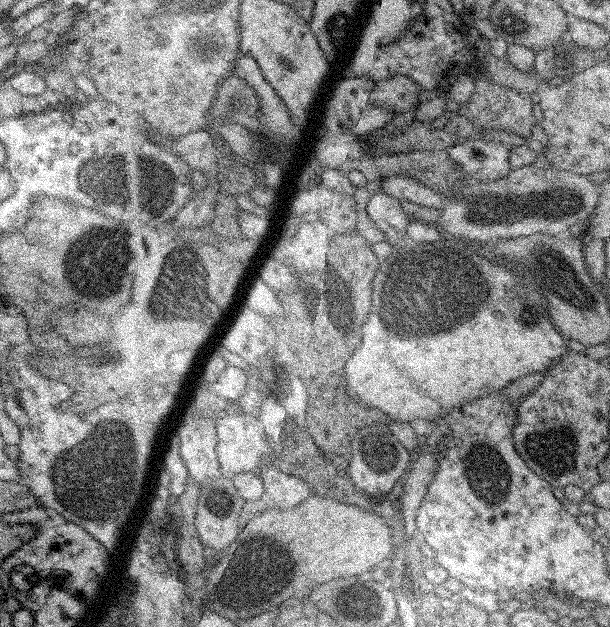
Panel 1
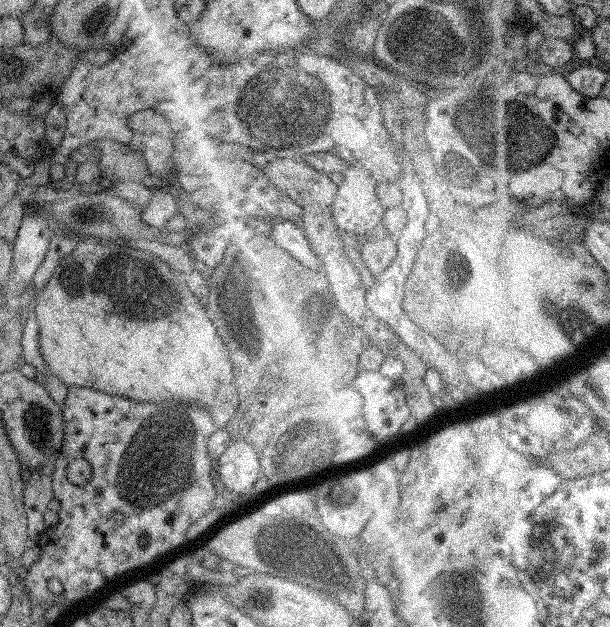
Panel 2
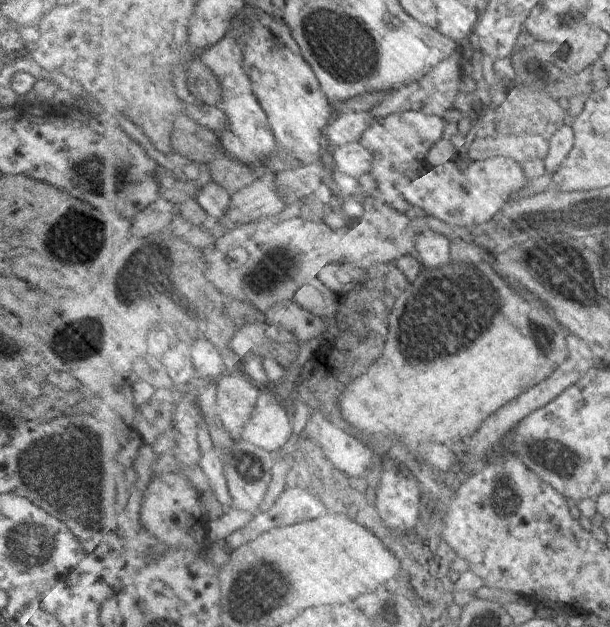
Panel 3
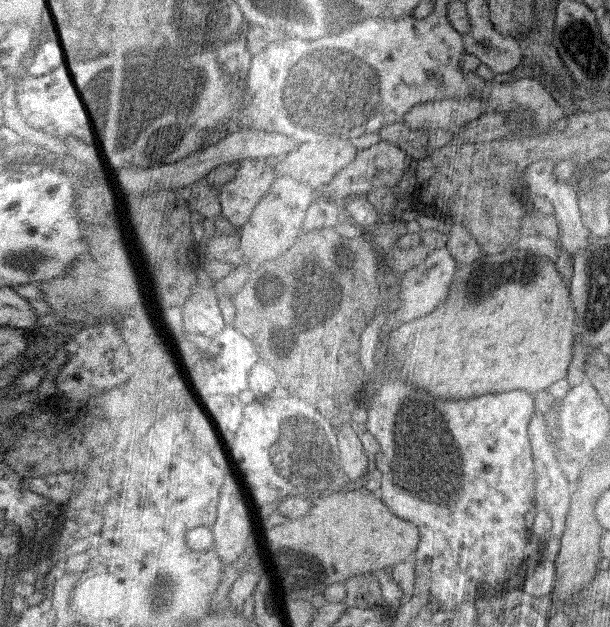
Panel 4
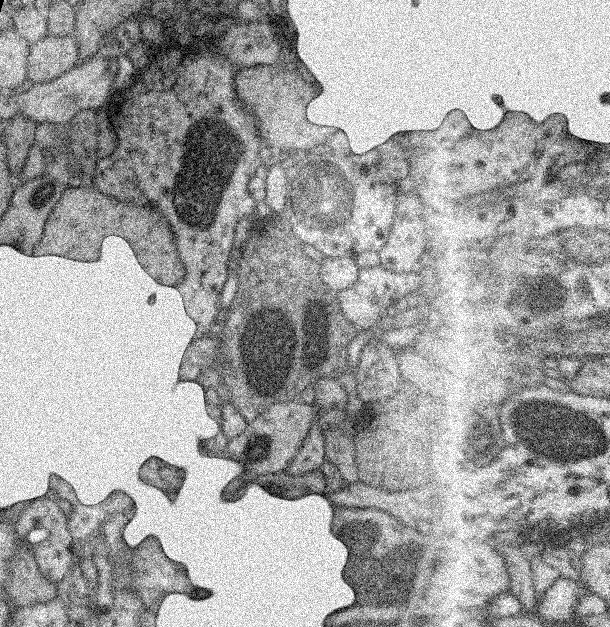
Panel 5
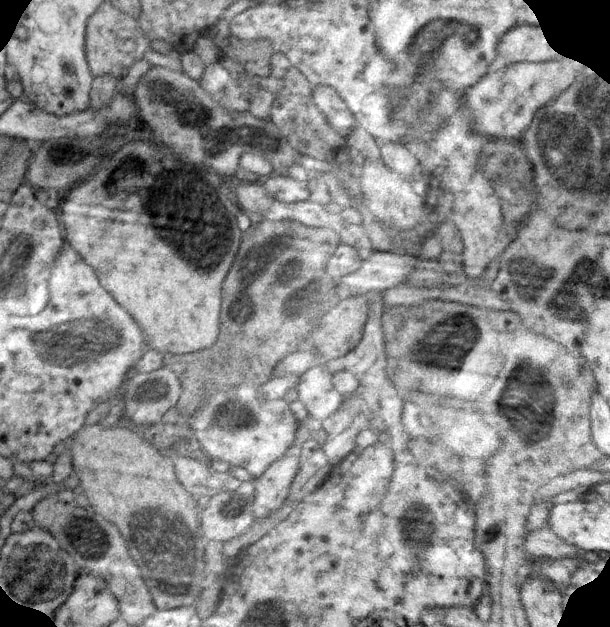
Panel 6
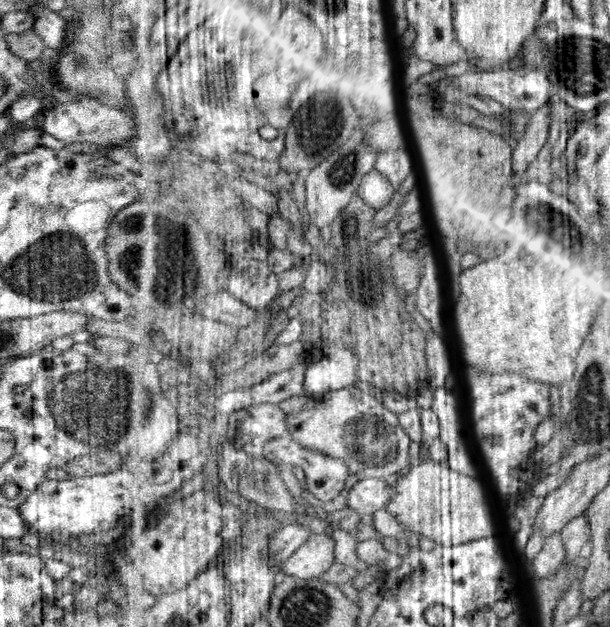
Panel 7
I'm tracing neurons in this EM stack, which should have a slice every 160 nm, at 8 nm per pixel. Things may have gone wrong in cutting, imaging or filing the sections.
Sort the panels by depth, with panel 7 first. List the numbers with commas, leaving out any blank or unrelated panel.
7, 5, 4, 2, 6, 1, 3

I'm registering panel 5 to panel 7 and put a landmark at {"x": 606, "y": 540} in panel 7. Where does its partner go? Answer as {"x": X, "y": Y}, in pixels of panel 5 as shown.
{"x": 71, "y": 25}

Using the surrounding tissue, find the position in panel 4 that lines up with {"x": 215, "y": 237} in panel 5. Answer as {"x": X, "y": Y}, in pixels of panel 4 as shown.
{"x": 392, "y": 380}

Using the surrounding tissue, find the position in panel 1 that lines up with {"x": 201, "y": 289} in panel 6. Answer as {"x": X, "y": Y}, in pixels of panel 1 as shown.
{"x": 393, "y": 332}

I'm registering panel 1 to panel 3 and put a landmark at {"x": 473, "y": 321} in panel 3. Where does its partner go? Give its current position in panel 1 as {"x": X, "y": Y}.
{"x": 454, "y": 312}

